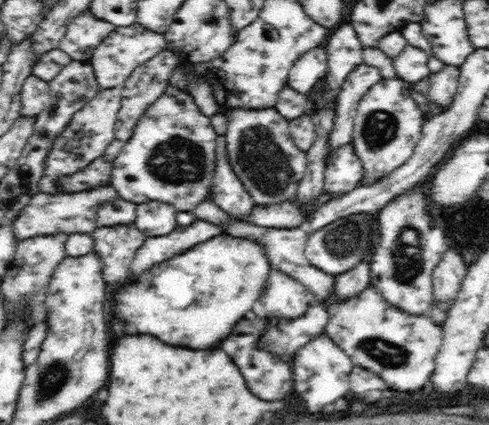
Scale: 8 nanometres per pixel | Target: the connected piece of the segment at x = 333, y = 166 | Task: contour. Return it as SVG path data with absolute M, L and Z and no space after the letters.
M352 143L335 148L327 162L323 192L330 193L330 199L345 195L360 186L364 167Z

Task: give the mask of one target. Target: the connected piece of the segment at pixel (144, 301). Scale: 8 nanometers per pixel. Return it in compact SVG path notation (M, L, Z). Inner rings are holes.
M222 232L192 246L182 252L182 256L177 254L163 263L155 264L142 272L135 281L116 287L113 292L109 292L107 310L112 310L114 318L124 320L132 328L138 328L136 332L140 334L152 334L172 346L206 350L218 346L218 342L232 332L234 324L242 320L244 314L254 306L271 271L270 261L262 243L246 239L245 236L234 237Z

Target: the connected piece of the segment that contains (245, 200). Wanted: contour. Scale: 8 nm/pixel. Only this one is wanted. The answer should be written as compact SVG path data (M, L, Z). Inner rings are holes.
M224 136L217 138L215 149L216 168L212 177L211 199L224 213L244 223L255 203L226 159Z

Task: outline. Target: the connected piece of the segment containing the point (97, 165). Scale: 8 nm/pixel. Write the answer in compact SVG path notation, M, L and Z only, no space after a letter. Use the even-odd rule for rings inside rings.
M100 156L86 168L58 180L58 192L75 193L110 184L113 163Z

